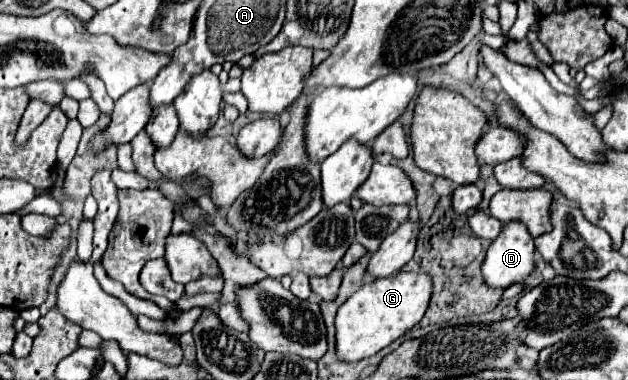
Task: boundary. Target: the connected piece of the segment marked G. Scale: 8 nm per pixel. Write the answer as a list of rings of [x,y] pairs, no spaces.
[[[397,272],[363,284],[347,298],[335,316],[335,354],[343,362],[357,362],[375,356],[393,340],[411,330],[425,314],[431,298],[431,278],[423,272]]]

